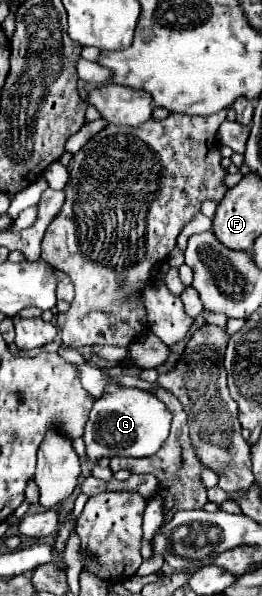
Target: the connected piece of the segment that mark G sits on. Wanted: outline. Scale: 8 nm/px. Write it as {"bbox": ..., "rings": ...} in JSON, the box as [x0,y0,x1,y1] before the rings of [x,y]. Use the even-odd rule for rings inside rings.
{"bbox":[85,386,171,462],"rings":[[[109,386],[103,398],[97,398],[89,422],[85,426],[87,456],[97,462],[101,456],[151,456],[167,440],[171,424],[171,412],[151,392],[127,386]]]}

